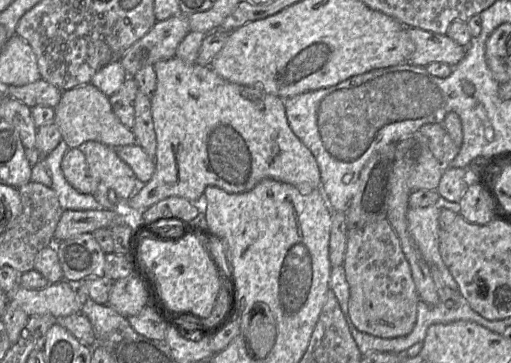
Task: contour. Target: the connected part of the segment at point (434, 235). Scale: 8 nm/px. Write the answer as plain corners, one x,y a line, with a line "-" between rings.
440,196
433,206
408,208
406,214
408,229
428,265
438,268
443,282
450,289
459,290
457,282
440,255
440,225
438,218
441,209
449,209
455,214
459,214
460,204
450,202

